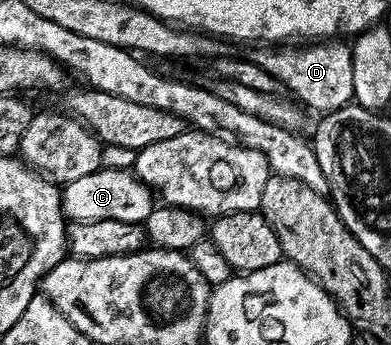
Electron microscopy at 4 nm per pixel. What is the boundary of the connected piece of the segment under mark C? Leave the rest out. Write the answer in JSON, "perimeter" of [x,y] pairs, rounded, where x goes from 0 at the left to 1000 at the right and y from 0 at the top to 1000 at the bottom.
{"perimeter":[[[276,487],[220,501],[199,525],[179,525],[159,542],[164,620],[187,646],[220,641],[332,641],[368,652],[394,603],[394,557],[335,493]]]}

